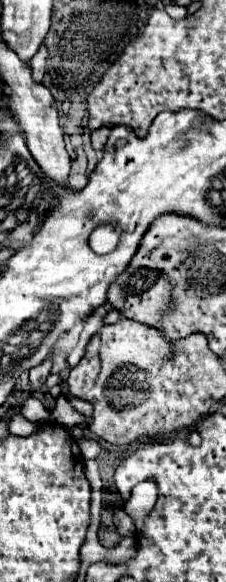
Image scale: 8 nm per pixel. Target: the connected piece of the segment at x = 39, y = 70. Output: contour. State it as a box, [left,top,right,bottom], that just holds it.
[30,45,48,81]

